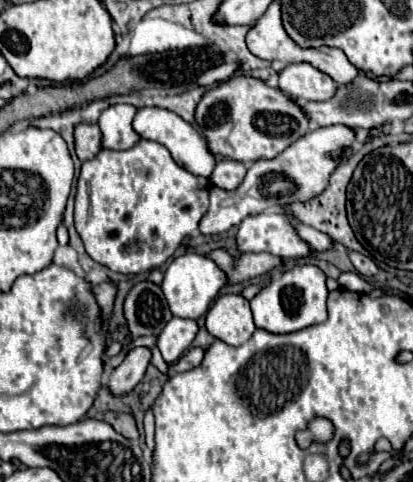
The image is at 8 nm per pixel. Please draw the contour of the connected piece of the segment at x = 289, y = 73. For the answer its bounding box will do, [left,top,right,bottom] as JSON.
[279,62,335,100]

